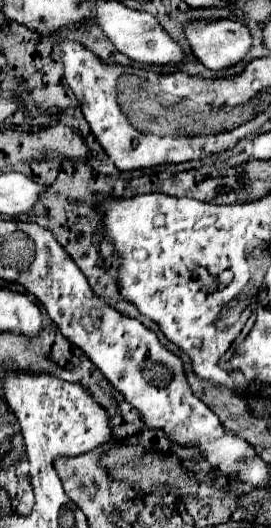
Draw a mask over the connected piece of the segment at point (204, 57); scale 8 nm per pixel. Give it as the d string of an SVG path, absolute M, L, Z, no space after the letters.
M231 19L191 23L187 39L193 55L211 71L229 69L241 63L253 47L249 29Z

